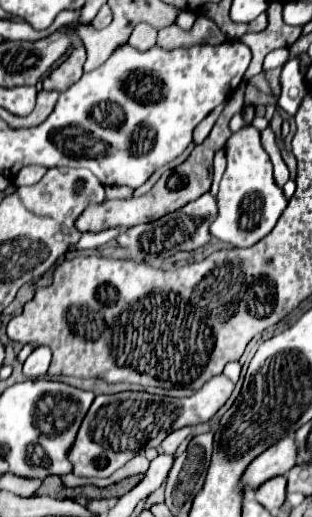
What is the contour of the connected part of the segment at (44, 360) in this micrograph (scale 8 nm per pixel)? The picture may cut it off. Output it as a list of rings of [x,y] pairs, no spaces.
[[[39,346],[35,348],[29,358],[25,360],[23,364],[23,374],[27,378],[39,378],[39,376],[45,376],[47,374],[47,368],[49,368],[49,362],[51,362],[51,350],[45,348],[45,346]]]

